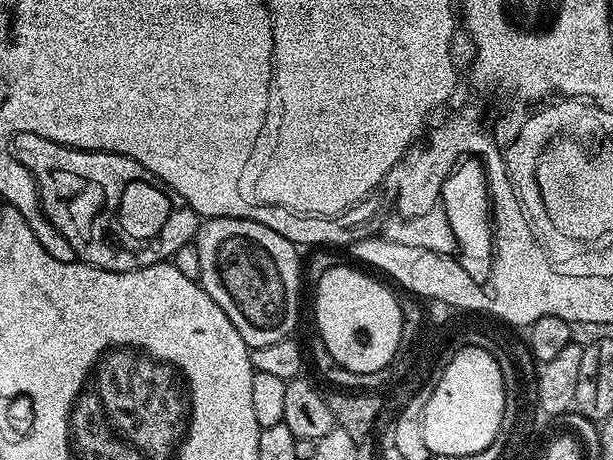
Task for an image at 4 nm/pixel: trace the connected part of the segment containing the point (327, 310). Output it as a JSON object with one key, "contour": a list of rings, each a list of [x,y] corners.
{"contour":[[[339,265],[328,269],[328,271],[320,277],[318,283],[316,284],[316,290],[318,290],[318,292],[314,295],[314,323],[318,326],[315,327],[316,334],[323,339],[324,345],[327,346],[331,360],[333,360],[335,364],[338,362],[340,365],[339,368],[341,368],[342,371],[351,371],[352,373],[372,373],[375,375],[377,371],[384,369],[386,366],[386,358],[389,353],[394,352],[395,342],[398,340],[396,337],[396,328],[402,324],[400,305],[398,304],[399,296],[390,292],[380,280],[373,279],[372,276],[365,275],[364,272],[357,271],[354,267],[345,267],[345,265]]]}

